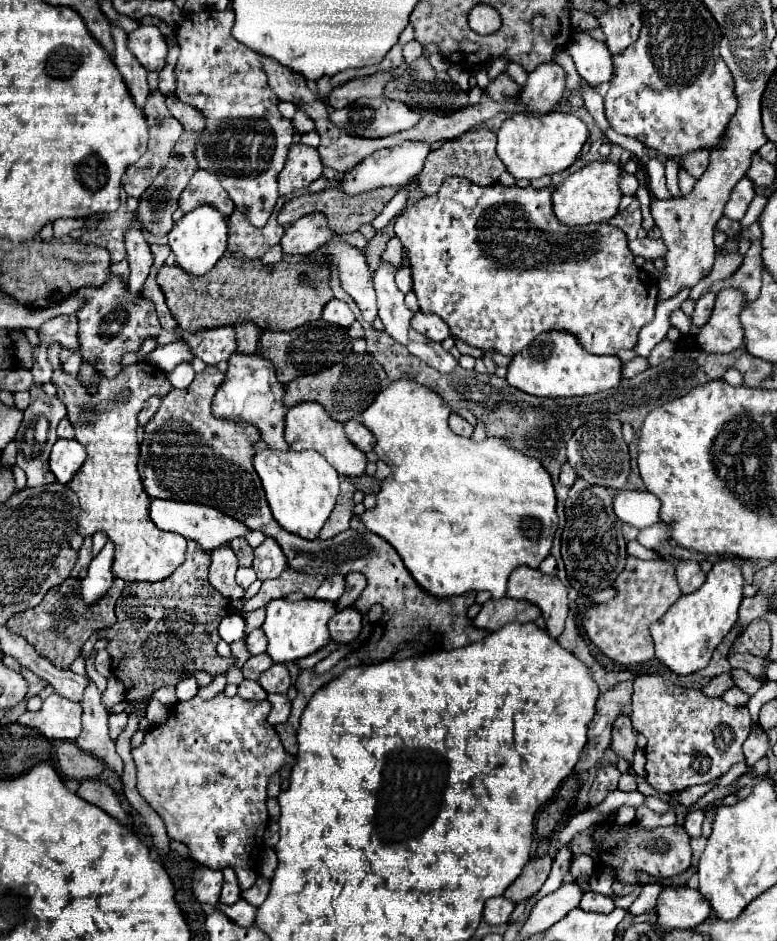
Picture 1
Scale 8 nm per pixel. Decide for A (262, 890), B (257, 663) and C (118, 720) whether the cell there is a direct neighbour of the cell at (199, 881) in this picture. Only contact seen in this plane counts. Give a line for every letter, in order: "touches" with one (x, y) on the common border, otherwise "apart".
A: apart
B: apart
C: apart

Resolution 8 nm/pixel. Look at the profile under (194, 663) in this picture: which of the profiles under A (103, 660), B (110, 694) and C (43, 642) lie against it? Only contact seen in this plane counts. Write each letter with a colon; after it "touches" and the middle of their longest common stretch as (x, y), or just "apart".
A: touches (111, 660)
B: touches (122, 682)
C: touches (115, 605)

